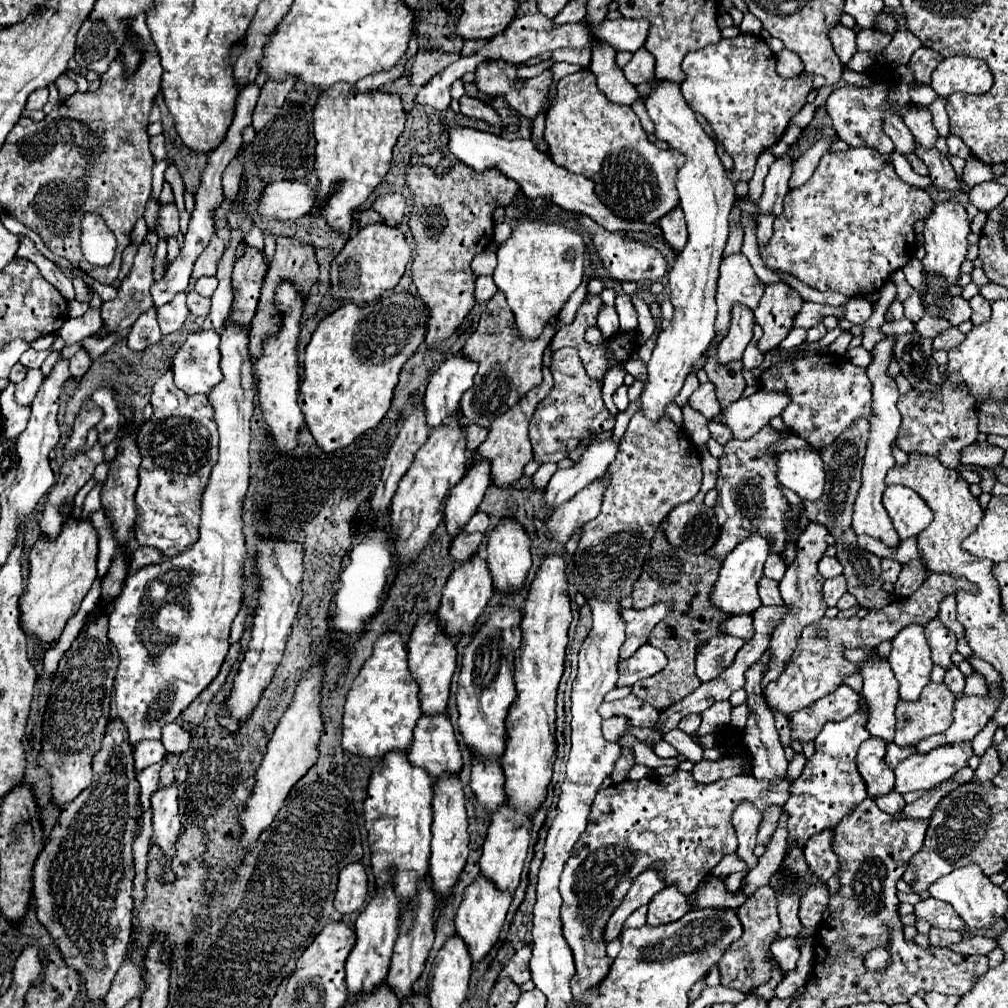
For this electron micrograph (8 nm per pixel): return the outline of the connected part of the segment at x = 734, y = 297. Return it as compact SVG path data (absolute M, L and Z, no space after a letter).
M734 253L734 255L728 255L722 259L722 265L720 265L720 281L718 281L718 293L716 293L716 303L718 303L718 315L716 315L716 335L712 339L712 343L708 345L706 353L692 365L692 373L698 373L704 365L706 365L706 357L708 357L708 351L712 349L714 343L720 343L726 335L728 335L728 329L730 329L730 315L732 315L732 307L736 303L748 307L750 311L754 311L758 307L758 301L764 293L766 285L756 277L752 265L748 263L748 259L742 255L742 253Z

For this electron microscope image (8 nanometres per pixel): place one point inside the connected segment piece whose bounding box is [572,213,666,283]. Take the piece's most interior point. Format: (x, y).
(625, 260)

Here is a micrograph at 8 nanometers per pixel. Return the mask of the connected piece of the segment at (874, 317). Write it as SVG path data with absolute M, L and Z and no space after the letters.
M876 303L874 305L874 313L870 315L870 319L866 319L860 327L862 327L862 347L866 351L874 351L876 343L880 343L884 339L882 333L882 325L886 321L886 311L890 305L884 303Z

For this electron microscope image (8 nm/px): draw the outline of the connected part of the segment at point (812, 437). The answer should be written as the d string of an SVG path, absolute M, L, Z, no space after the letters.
M830 353L808 354L785 362L764 371L758 385L766 391L788 391L792 395L792 403L784 409L782 419L814 449L832 443L856 419L872 417L872 383L864 367L852 365L844 355L834 357Z

